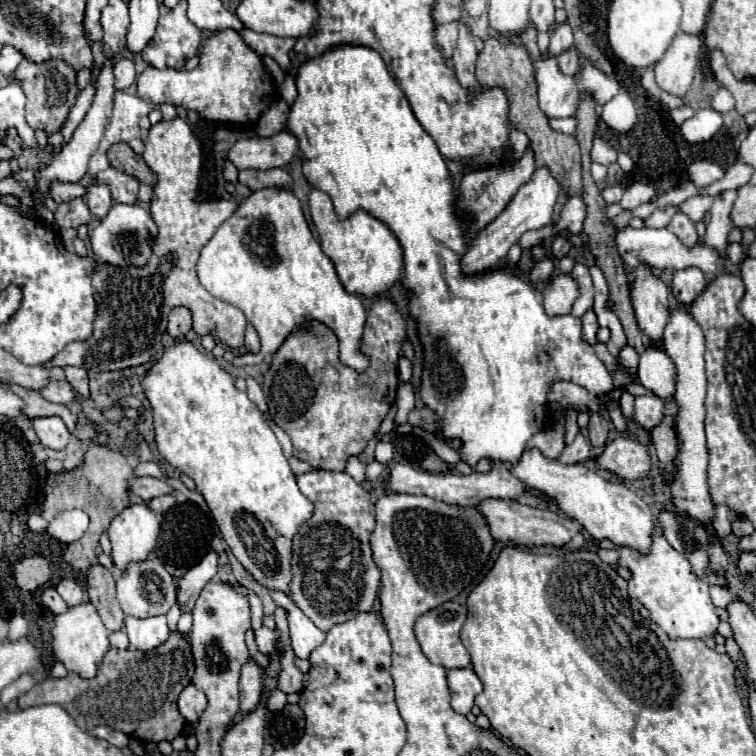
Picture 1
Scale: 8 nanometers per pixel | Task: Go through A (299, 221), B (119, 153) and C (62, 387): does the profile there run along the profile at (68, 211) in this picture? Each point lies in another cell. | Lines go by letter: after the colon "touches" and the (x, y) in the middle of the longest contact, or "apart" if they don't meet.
A: apart
B: apart
C: apart

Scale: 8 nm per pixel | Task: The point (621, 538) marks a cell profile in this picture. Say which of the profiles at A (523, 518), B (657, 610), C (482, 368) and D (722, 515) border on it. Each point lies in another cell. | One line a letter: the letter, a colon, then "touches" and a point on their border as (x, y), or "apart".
A: touches (572, 518)
B: touches (638, 551)
C: touches (520, 457)
D: apart

